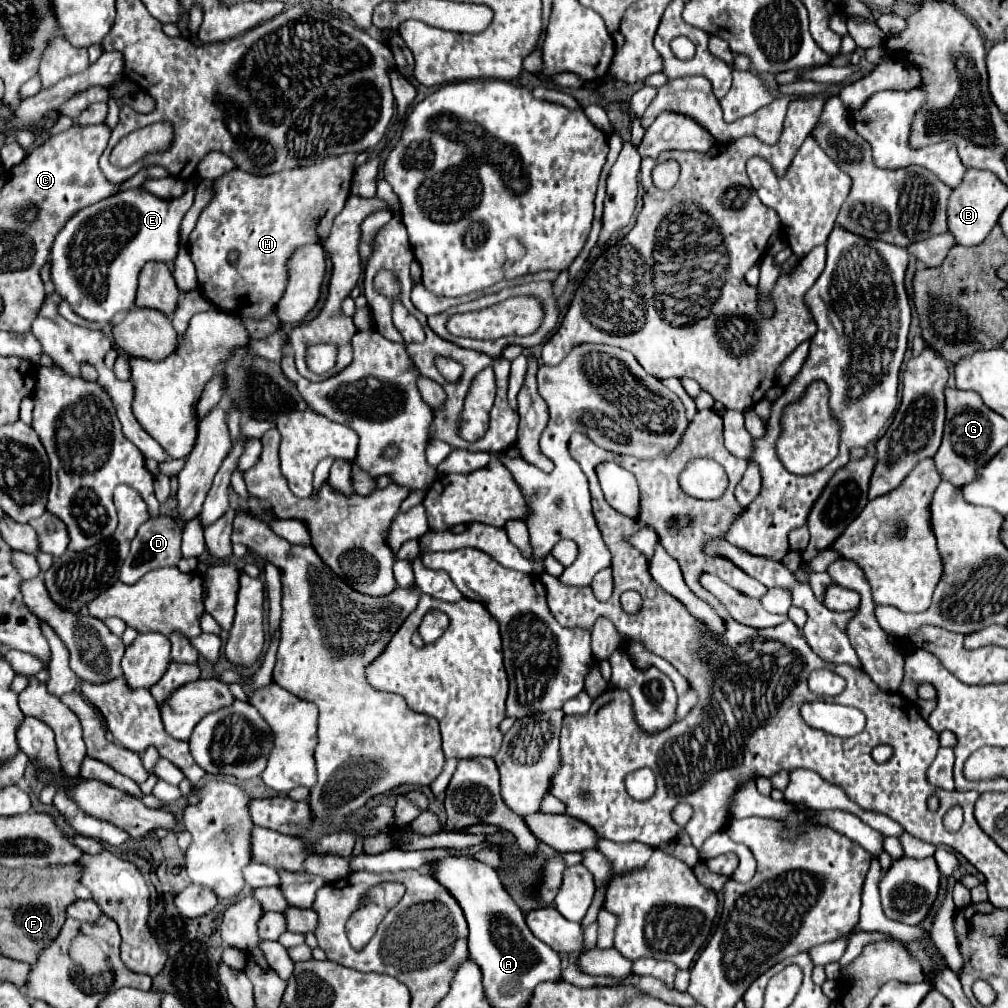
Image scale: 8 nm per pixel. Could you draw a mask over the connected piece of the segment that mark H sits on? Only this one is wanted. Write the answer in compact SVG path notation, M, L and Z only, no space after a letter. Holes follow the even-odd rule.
M342 154L270 176L254 176L234 168L216 178L212 182L214 196L200 212L188 240L206 300L220 310L258 318L274 310L286 288L288 256L296 246L324 242L334 216L344 208L350 194L354 158L356 154ZM230 250L240 252L236 266L228 264Z

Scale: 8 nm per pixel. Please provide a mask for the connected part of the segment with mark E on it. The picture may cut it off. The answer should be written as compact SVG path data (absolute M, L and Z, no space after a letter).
M196 180L186 181L186 187L187 191L184 195L172 198L172 200L156 198L154 194L140 190L140 188L120 190L118 194L104 198L104 200L76 212L66 222L62 232L56 236L54 246L52 246L52 254L50 254L50 268L52 268L50 274L52 274L56 294L62 300L68 300L70 308L88 322L108 324L116 314L126 312L134 304L140 268L148 260L170 262L178 254L178 228L180 228L184 214L194 203Z

